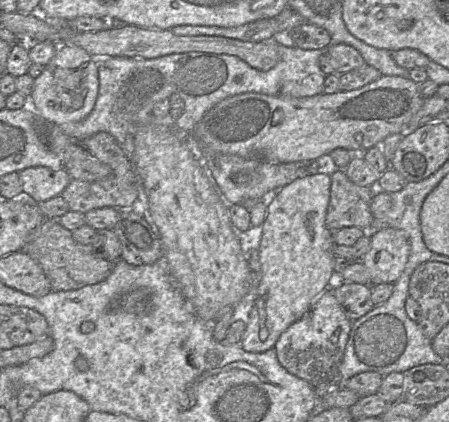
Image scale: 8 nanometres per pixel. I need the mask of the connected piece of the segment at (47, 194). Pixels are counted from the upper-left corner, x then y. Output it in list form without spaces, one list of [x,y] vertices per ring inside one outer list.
[[[43,166],[26,168],[19,177],[24,194],[39,203],[61,195],[72,180],[65,169],[53,171]]]

